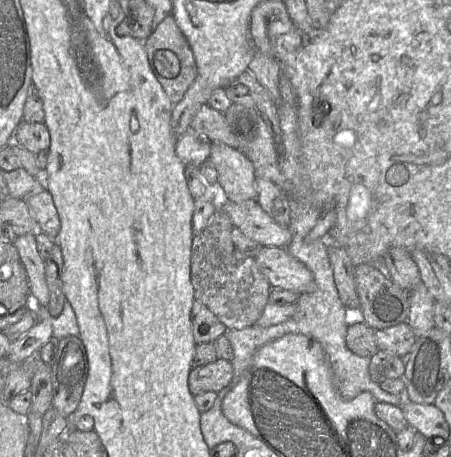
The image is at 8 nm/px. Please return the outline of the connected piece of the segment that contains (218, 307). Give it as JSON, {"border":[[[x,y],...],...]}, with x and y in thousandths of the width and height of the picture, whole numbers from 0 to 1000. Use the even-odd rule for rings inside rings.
{"border":[[[479,457],[457,495],[428,516],[421,565],[421,613],[430,650],[475,685],[503,720],[537,720],[568,707],[594,661],[601,624],[574,591],[565,565],[530,549],[512,521],[519,492],[490,457]]]}

